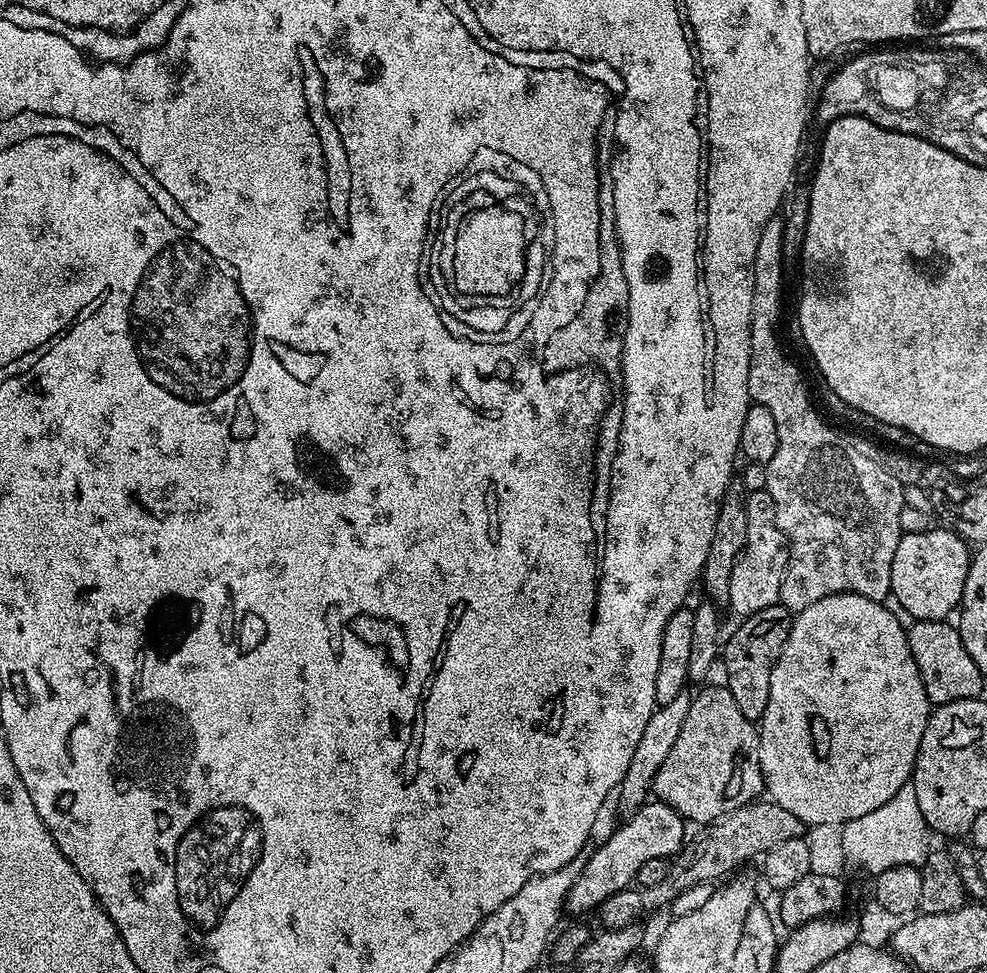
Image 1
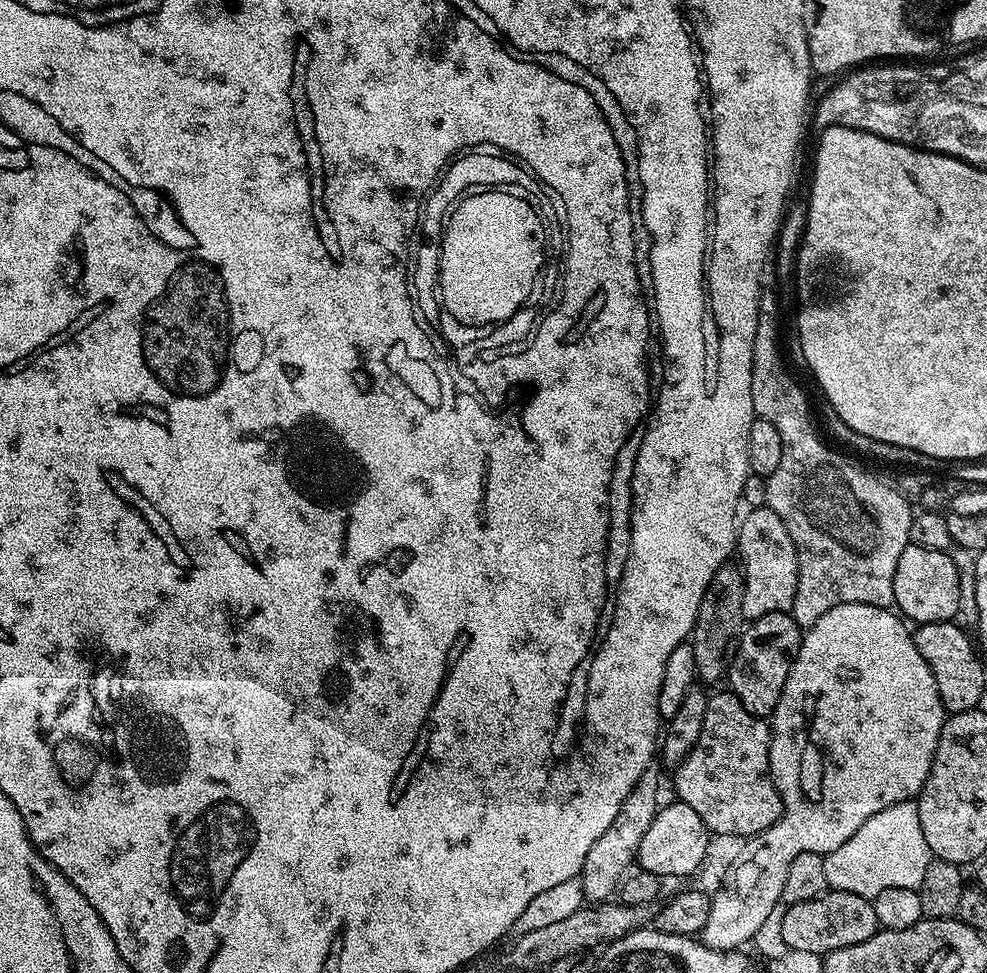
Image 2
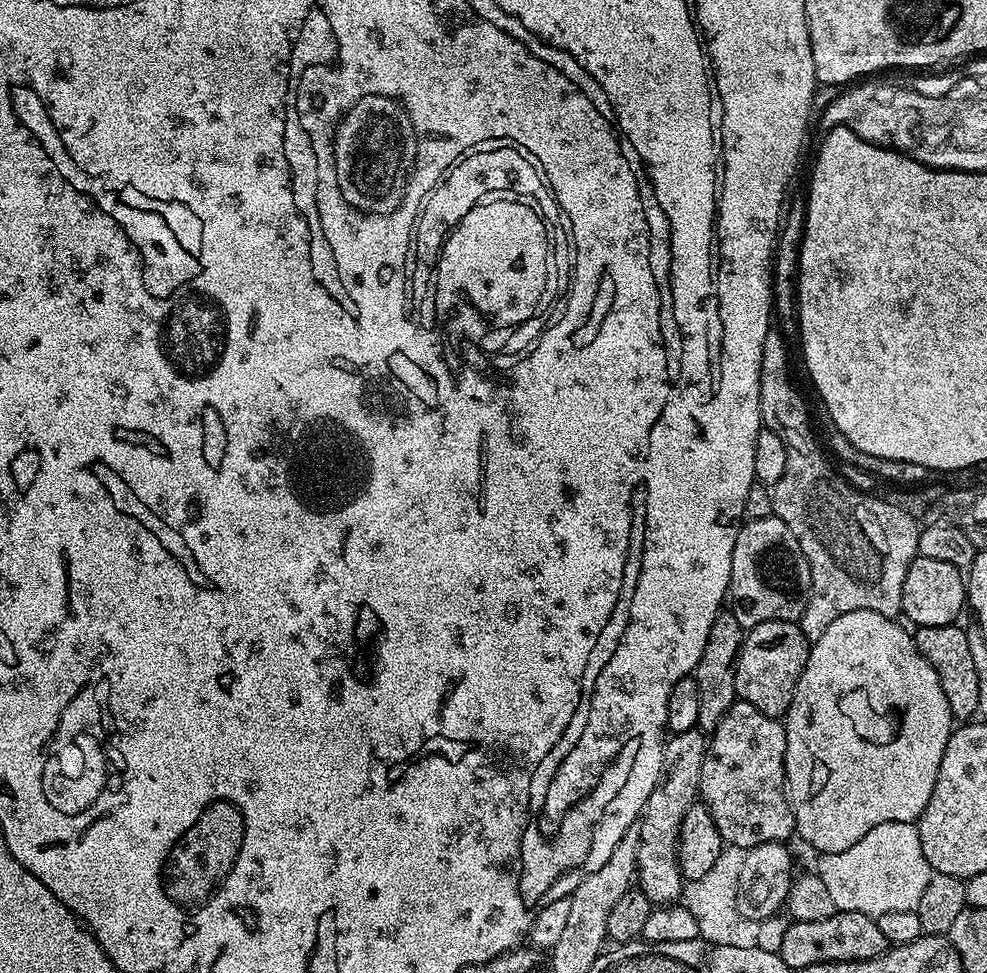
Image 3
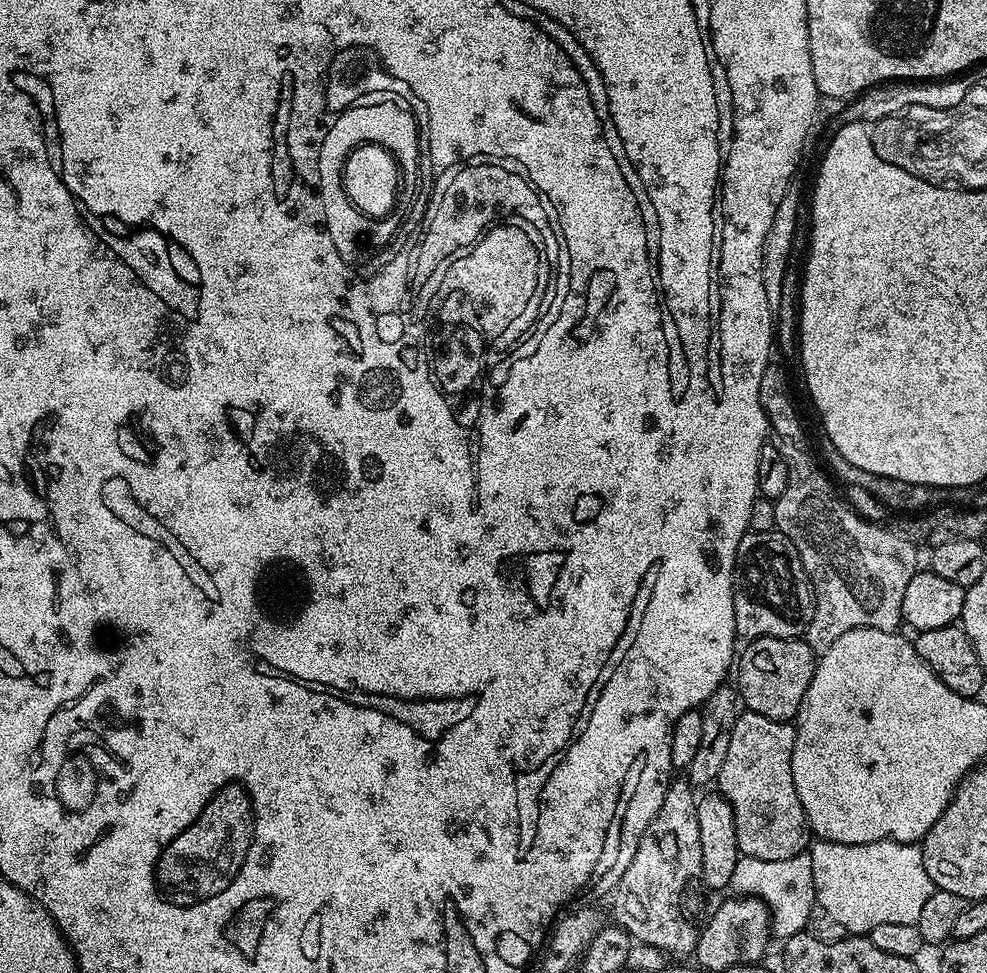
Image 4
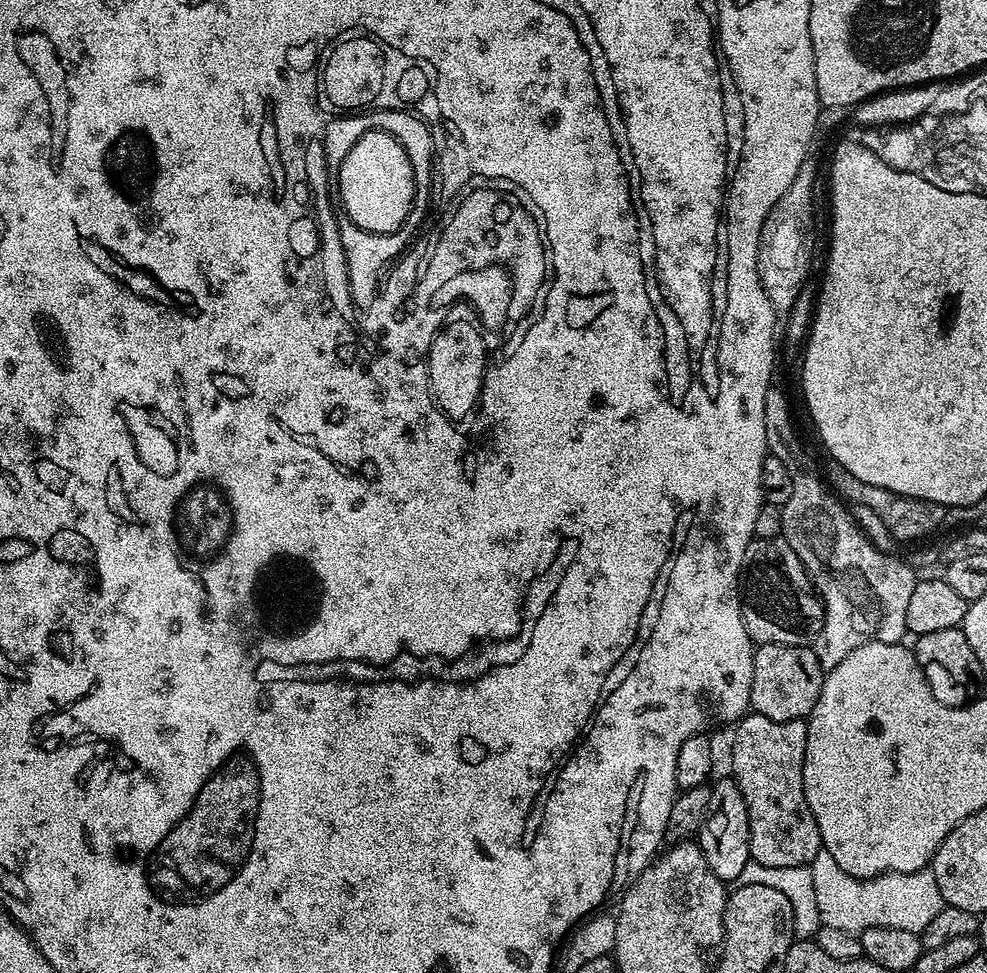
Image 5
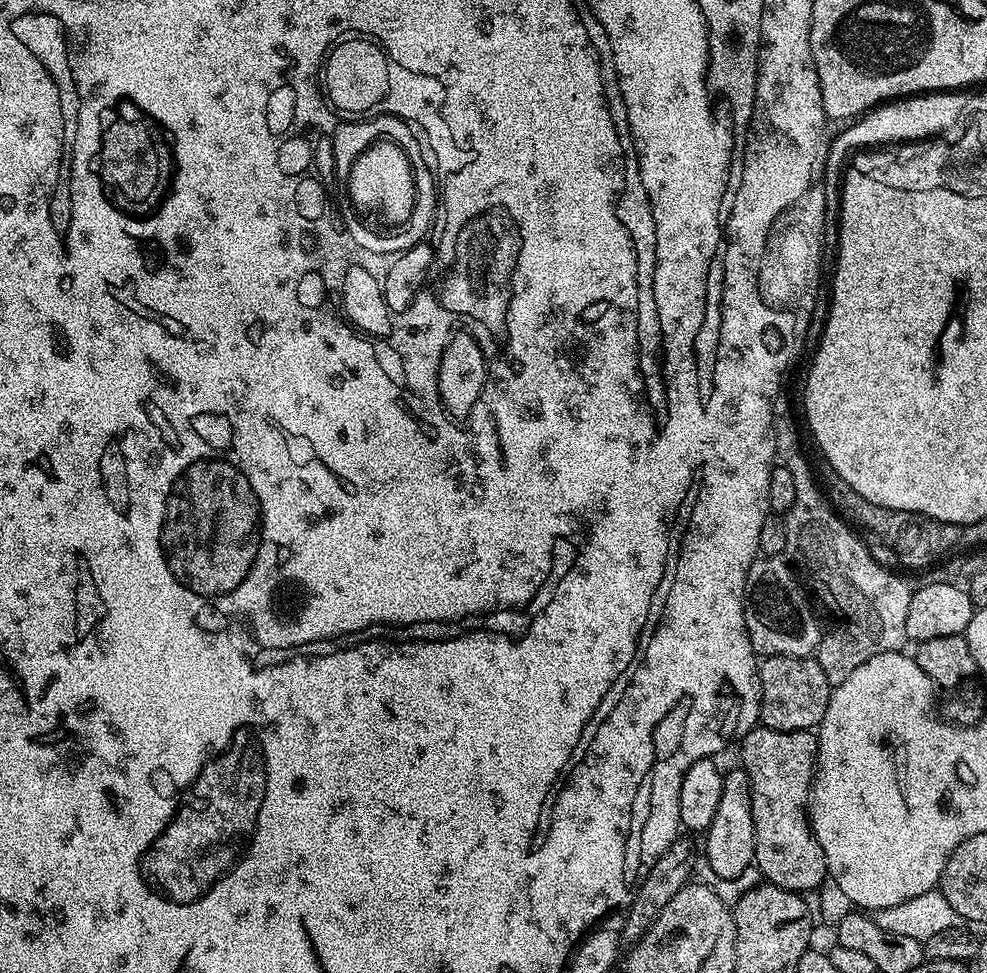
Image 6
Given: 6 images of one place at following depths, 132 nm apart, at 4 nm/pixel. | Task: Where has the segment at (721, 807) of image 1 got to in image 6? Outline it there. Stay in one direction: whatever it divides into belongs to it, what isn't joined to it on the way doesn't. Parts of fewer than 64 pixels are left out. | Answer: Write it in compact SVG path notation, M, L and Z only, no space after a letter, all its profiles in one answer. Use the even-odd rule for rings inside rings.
M757 726L750 729L738 744L739 763L746 770L752 787L752 813L756 835L755 867L760 869L760 875L767 883L801 894L819 889L828 876L828 863L822 854L818 838L812 832L812 821L808 814L812 778L816 771L816 742L817 737L811 731L783 732Z

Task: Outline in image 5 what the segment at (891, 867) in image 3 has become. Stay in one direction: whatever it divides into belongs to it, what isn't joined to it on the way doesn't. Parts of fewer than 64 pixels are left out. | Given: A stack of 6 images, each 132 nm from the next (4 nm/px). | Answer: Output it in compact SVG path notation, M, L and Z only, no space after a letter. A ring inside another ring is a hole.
M820 851L810 865L814 874L814 898L818 902L818 914L821 925L836 934L859 934L874 926L894 926L894 930L910 930L922 933L934 917L945 908L942 890L938 890L938 882L934 882L934 874L930 870L923 872L883 872L880 876L872 876L868 880L859 880L856 876L846 874L830 858L830 854Z

